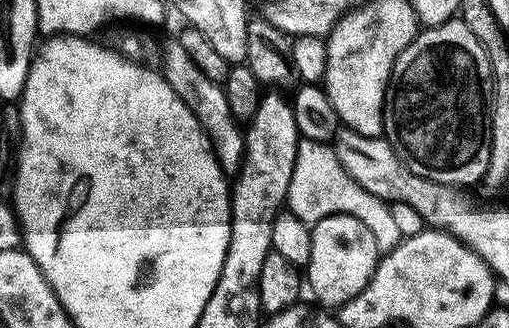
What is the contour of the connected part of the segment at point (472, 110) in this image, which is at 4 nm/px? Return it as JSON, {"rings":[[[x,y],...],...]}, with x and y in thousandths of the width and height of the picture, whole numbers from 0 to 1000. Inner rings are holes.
{"rings":[[[896,52],[882,61],[880,70],[825,91],[813,125],[780,174],[768,213],[768,241],[760,253],[760,280],[752,311],[752,412],[776,470],[792,488],[792,500],[811,527],[819,527],[843,552],[917,576],[923,573],[923,558],[939,561],[947,549],[953,515],[961,503],[961,442],[969,430],[969,235],[961,210],[961,174],[953,174],[953,149],[945,149],[945,125],[937,125],[937,113],[929,113],[929,88],[921,88],[921,76],[914,76],[908,58]]]}

